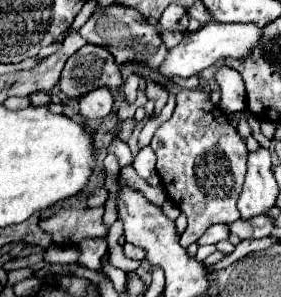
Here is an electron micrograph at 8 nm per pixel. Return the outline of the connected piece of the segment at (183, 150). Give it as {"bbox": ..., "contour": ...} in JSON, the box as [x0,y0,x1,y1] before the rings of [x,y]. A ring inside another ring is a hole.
{"bbox":[151,89,249,245],"contour":[[[183,89],[177,93],[173,117],[159,125],[151,147],[157,155],[157,173],[163,181],[167,197],[177,203],[187,215],[187,229],[181,235],[181,245],[195,243],[211,225],[233,223],[239,219],[237,197],[245,179],[249,149],[245,139],[229,123],[227,115],[209,101],[209,93]],[[235,177],[235,183],[229,183]]]}

